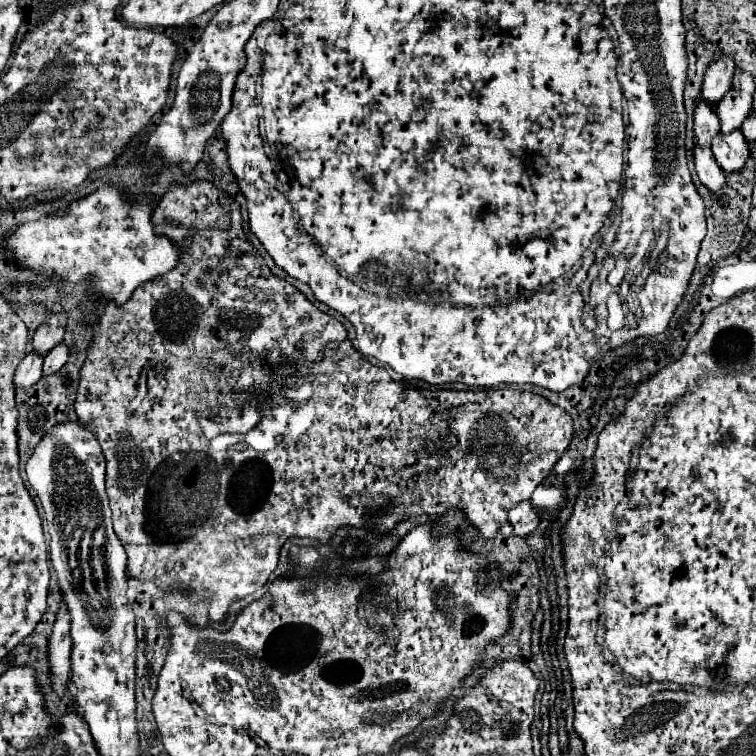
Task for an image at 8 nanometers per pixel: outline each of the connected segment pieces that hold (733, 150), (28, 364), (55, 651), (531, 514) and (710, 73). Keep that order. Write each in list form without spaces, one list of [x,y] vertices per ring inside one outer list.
[[[735,130],[729,136],[719,134],[713,140],[713,156],[725,172],[739,172],[749,160],[749,144],[745,142],[741,130]]]
[[[29,352],[15,370],[15,378],[13,378],[15,388],[31,388],[31,386],[35,386],[39,382],[39,378],[41,378],[41,366],[43,366],[43,358]]]
[[[61,606],[57,622],[53,626],[53,634],[49,638],[49,660],[53,672],[53,690],[61,696],[65,684],[69,682],[69,654],[71,654],[71,636],[69,636],[69,614],[67,608]]]
[[[523,500],[509,510],[509,522],[517,536],[529,536],[531,532],[535,532],[541,524],[541,518],[541,512],[529,500]]]
[[[719,58],[717,62],[711,62],[709,70],[705,72],[703,100],[709,102],[713,108],[731,90],[733,70],[735,70],[735,64],[731,58]]]

